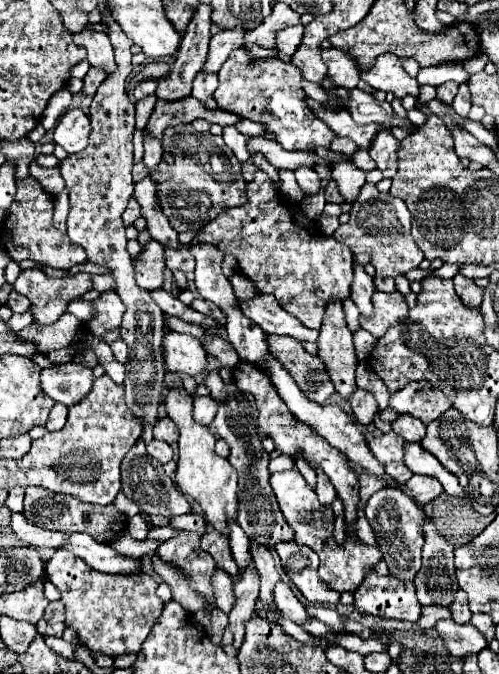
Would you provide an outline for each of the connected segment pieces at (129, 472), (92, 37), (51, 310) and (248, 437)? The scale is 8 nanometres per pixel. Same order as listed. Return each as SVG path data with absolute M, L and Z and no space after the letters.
M138 440L138 444L134 444L130 448L130 452L124 456L120 470L122 470L124 496L134 500L142 512L146 512L150 516L166 516L166 518L174 518L174 516L192 512L192 506L190 506L186 494L182 490L178 490L178 486L172 482L172 478L166 478L162 464L158 460L154 460L152 456L148 456L146 444L142 440Z
M82 30L74 34L74 44L84 46L88 50L88 62L96 68L106 70L108 74L114 72L116 62L114 62L114 48L110 44L110 38L106 32L98 30Z
M40 268L22 270L14 282L14 290L24 294L32 304L34 322L46 326L54 324L72 300L92 290L92 280L88 274L66 276L62 280L46 276Z
M210 372L204 384L210 388L212 396L220 404L212 424L216 428L216 434L230 444L232 452L228 460L238 472L238 524L248 534L248 538L254 540L256 544L274 546L278 542L290 542L294 532L292 528L288 528L270 486L270 472L268 472L270 454L262 448L264 434L260 434L258 430L258 408L254 398L250 394L240 392L234 382L224 384L218 372Z

